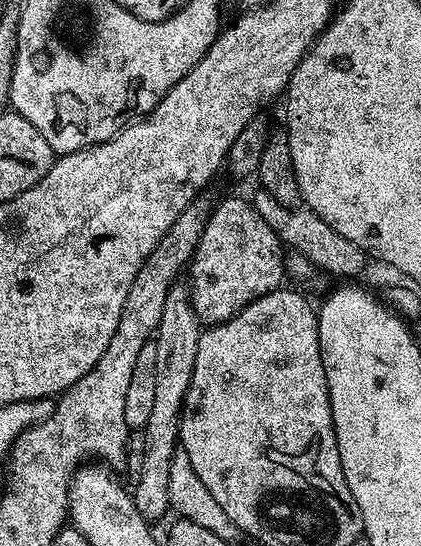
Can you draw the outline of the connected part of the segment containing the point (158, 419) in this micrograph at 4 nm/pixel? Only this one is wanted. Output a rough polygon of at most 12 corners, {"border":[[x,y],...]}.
{"border":[[173,284],[154,333],[154,406],[143,429],[138,514],[170,512],[202,325],[192,293]]}

